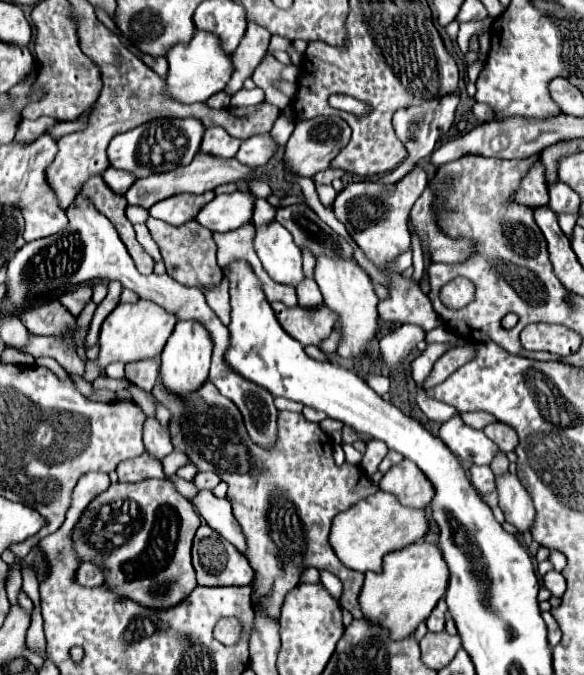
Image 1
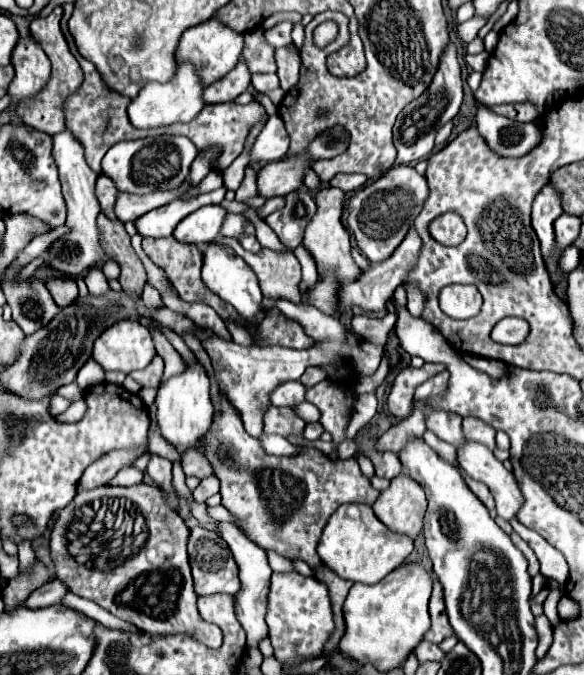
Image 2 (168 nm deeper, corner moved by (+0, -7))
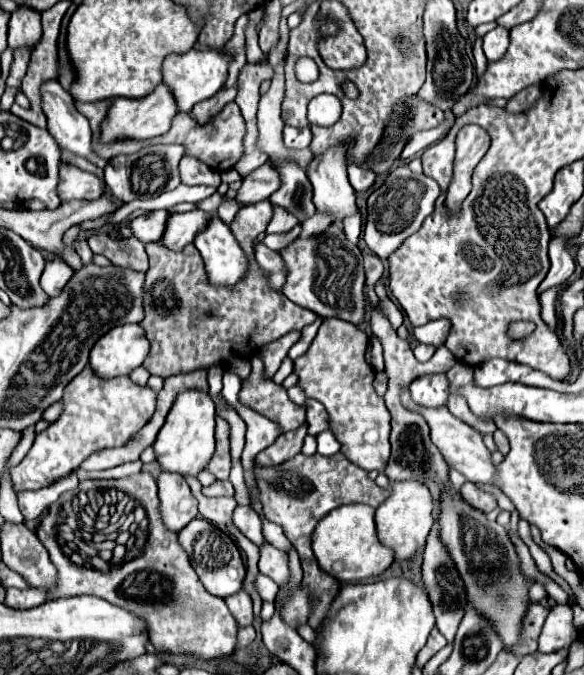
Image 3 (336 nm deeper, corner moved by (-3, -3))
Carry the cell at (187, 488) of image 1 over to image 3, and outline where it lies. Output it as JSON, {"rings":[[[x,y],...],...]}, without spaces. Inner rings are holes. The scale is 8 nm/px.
{"rings":[[[237,506],[233,512],[233,522],[253,544],[259,546],[261,542],[265,542],[261,534],[261,520],[251,506]]]}

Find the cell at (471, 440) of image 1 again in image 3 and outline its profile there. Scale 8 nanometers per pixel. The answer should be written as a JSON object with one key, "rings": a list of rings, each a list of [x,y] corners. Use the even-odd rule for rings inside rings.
{"rings":[[[431,374],[431,376],[421,376],[411,382],[411,396],[417,404],[421,406],[445,406],[445,400],[449,396],[449,380],[445,374]]]}

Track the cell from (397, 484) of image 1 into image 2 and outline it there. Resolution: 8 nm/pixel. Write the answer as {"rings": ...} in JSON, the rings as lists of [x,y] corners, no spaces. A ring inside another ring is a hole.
{"rings":[[[398,474],[390,480],[390,486],[380,492],[372,508],[392,532],[416,538],[422,530],[426,506],[428,502],[422,486],[408,474]]]}

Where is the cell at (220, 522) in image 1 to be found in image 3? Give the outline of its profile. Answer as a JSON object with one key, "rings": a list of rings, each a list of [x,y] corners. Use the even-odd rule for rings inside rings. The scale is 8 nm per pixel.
{"rings":[[[259,574],[257,580],[255,580],[255,586],[257,586],[257,592],[263,600],[273,600],[275,594],[277,594],[277,584],[273,580],[269,580],[267,576]]]}

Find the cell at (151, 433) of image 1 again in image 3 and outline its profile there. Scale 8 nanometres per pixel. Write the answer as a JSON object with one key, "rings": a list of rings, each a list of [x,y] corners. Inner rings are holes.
{"rings":[[[161,472],[157,478],[159,486],[159,512],[163,524],[171,532],[181,532],[193,518],[197,518],[197,500],[193,498],[187,482],[179,474]]]}

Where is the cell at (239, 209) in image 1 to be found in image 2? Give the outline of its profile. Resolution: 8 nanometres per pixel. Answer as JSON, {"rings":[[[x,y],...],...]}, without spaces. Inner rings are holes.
{"rings":[[[202,206],[176,226],[174,238],[188,244],[210,244],[220,236],[226,214],[228,210],[222,206]]]}

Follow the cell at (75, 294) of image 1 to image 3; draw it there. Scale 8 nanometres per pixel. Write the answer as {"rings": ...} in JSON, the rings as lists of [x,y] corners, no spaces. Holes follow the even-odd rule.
{"rings":[[[55,258],[51,262],[47,262],[43,276],[41,276],[41,288],[49,294],[49,296],[57,296],[65,284],[69,282],[69,278],[73,276],[73,268],[69,264],[65,264],[63,260]]]}

